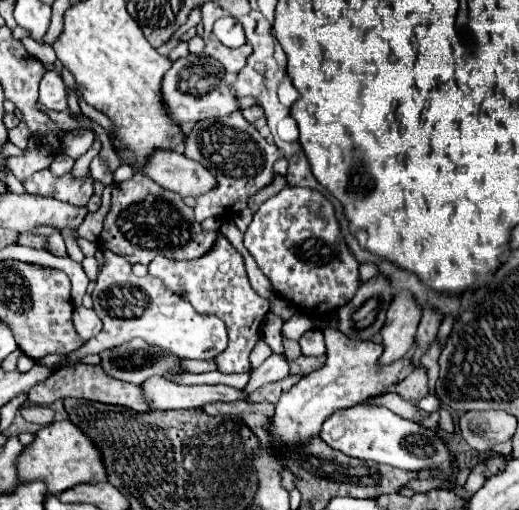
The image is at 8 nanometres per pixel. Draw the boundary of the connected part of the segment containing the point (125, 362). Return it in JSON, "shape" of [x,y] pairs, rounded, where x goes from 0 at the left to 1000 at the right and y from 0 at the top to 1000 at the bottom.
{"shape":[[[254,667],[224,686],[197,690],[193,702],[197,702],[193,718],[208,737],[266,757],[293,737],[320,741],[320,733],[355,729],[347,722],[343,698],[331,698],[328,690],[308,690],[301,682],[289,694],[289,678],[277,675],[277,667]]]}

